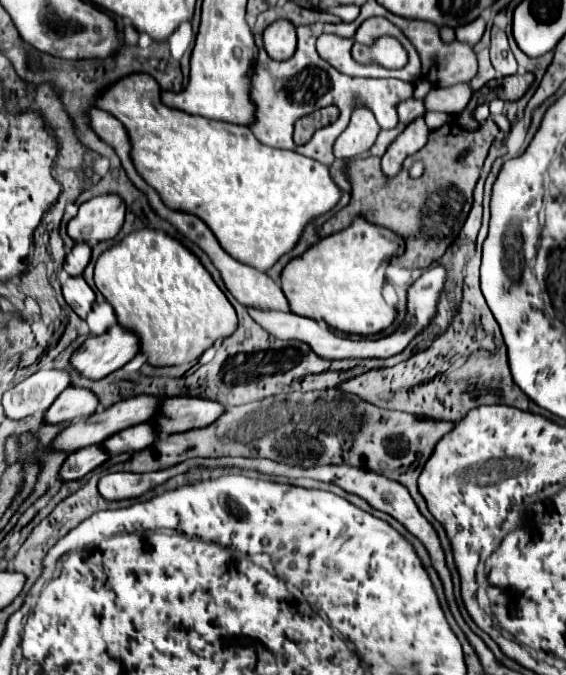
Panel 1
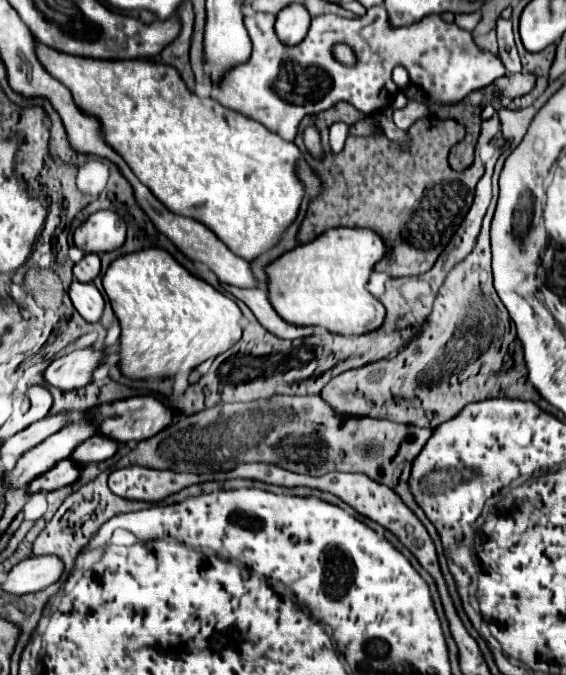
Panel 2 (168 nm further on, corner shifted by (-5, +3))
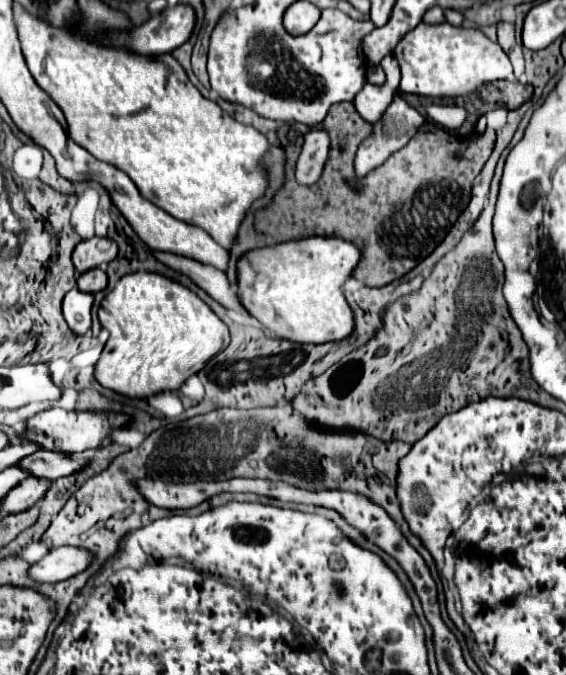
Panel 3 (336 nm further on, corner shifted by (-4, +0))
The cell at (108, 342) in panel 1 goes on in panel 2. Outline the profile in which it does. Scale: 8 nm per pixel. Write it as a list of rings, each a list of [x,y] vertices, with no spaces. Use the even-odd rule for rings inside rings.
[[[81,348],[67,356],[55,358],[43,372],[45,384],[55,386],[63,392],[69,392],[73,388],[83,388],[89,384],[93,370],[101,364],[103,352],[99,348]]]

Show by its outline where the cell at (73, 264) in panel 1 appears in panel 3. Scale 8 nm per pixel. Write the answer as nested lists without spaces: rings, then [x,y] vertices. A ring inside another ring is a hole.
[[[94,267],[90,271],[80,273],[76,281],[78,281],[78,289],[80,291],[84,291],[84,293],[98,293],[98,291],[102,291],[106,287],[108,277],[106,277],[106,273],[102,269]]]

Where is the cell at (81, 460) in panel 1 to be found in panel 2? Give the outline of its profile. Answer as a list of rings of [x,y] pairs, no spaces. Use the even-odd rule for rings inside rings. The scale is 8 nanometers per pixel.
[[[61,460],[57,466],[53,466],[49,472],[37,476],[37,480],[33,480],[27,486],[27,494],[35,494],[35,492],[51,492],[51,490],[59,490],[63,486],[69,486],[77,480],[79,476],[79,466],[73,464],[73,460]]]

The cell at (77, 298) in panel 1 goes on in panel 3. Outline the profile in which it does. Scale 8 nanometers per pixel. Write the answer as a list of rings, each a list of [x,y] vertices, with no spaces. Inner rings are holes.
[[[76,287],[72,291],[68,291],[64,297],[64,303],[62,303],[64,319],[76,335],[84,335],[90,331],[90,327],[92,327],[92,303],[94,303],[94,295],[78,291]]]

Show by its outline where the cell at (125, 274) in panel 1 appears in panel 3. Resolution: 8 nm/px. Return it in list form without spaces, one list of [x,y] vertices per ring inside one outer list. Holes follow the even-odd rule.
[[[160,273],[124,275],[104,297],[98,317],[102,327],[110,331],[110,339],[96,365],[96,379],[102,387],[128,397],[180,389],[190,375],[230,343],[228,325],[196,293]]]

